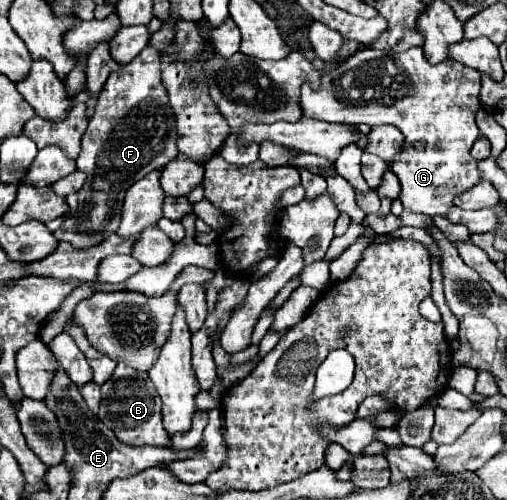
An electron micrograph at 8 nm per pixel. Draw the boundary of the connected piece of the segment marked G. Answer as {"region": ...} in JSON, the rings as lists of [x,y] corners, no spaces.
{"region":[[[411,47],[401,53],[363,49],[357,51],[353,57],[349,57],[345,63],[337,65],[337,71],[325,73],[321,77],[319,91],[311,91],[309,85],[303,85],[301,109],[305,117],[327,123],[349,123],[349,125],[367,123],[371,127],[377,125],[397,127],[405,135],[405,145],[403,153],[389,163],[389,169],[401,181],[401,203],[407,211],[433,217],[445,215],[453,207],[455,195],[479,183],[477,161],[471,159],[469,155],[473,143],[479,139],[479,127],[475,123],[475,115],[479,109],[479,89],[481,89],[481,73],[449,59],[439,65],[431,65],[425,59],[421,47]]]}

